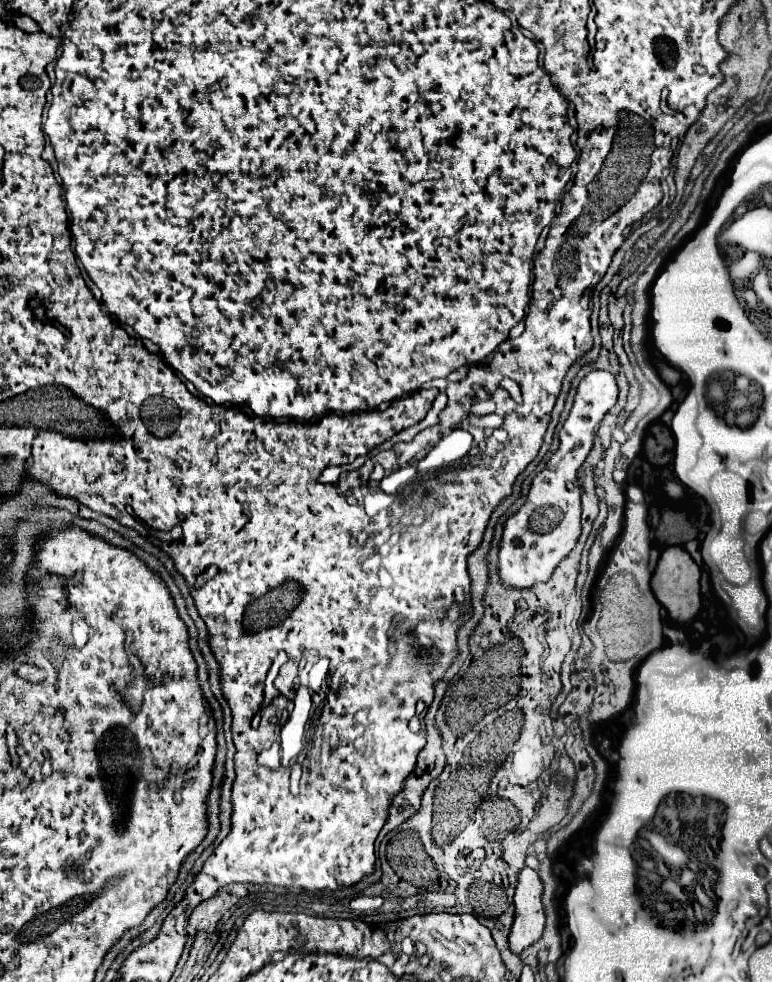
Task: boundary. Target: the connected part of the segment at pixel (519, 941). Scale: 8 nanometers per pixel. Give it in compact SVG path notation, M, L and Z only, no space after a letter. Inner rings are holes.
M525 866L519 874L515 892L515 922L509 936L509 948L521 954L527 946L535 944L545 930L545 912L541 904L543 882L539 874Z

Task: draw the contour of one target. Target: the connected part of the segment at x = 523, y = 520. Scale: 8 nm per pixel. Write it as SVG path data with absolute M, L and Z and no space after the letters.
M589 372L581 380L571 414L559 434L559 450L551 456L547 468L533 478L525 506L505 524L499 552L499 574L505 586L527 588L535 582L549 580L557 564L575 548L581 536L581 488L577 486L577 470L591 452L595 432L603 416L615 406L617 394L619 388L611 372Z

